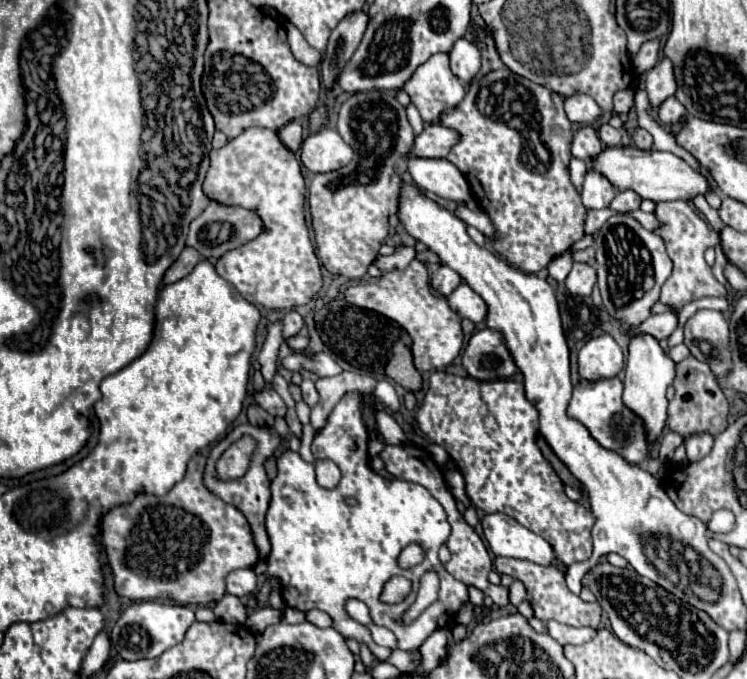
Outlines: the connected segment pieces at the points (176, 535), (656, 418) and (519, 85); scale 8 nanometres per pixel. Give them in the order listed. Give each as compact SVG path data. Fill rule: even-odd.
M201 453L191 457L185 477L175 483L167 495L155 497L139 491L131 503L117 505L103 515L101 543L113 571L113 587L117 595L131 601L173 599L183 605L207 605L225 595L225 577L229 571L253 567L257 563L259 555L245 515L203 485L205 461L207 459Z
M639 333L629 337L629 357L627 357L627 375L625 375L625 391L623 391L623 403L635 411L643 421L647 429L649 443L655 443L661 435L665 421L667 421L667 387L675 379L675 363L671 357L665 355L659 341L651 337L649 333Z
M491 71L471 81L465 99L455 109L447 109L441 115L441 123L461 133L461 141L451 149L447 159L471 181L473 199L495 227L495 235L491 237L493 249L511 265L523 273L537 273L585 235L585 207L569 181L573 127L559 95L513 71Z

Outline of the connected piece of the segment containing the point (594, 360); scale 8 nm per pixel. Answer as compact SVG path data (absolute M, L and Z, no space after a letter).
M599 335L579 351L579 375L587 381L615 377L623 365L623 351L611 335Z

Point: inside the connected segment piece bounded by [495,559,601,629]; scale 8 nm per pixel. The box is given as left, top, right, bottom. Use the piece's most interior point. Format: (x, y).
(551, 599)

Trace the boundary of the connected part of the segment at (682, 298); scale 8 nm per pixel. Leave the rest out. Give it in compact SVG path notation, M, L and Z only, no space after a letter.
M669 201L669 203L657 203L655 215L659 217L659 221L663 223L661 229L657 229L655 233L665 241L667 253L673 261L673 273L671 277L665 281L663 289L661 289L661 303L673 305L677 311L687 305L689 301L701 299L701 297L719 297L719 295L727 295L725 287L713 277L711 267L705 263L703 253L709 247L717 247L719 245L719 233L715 229L711 229L693 209L687 201Z

